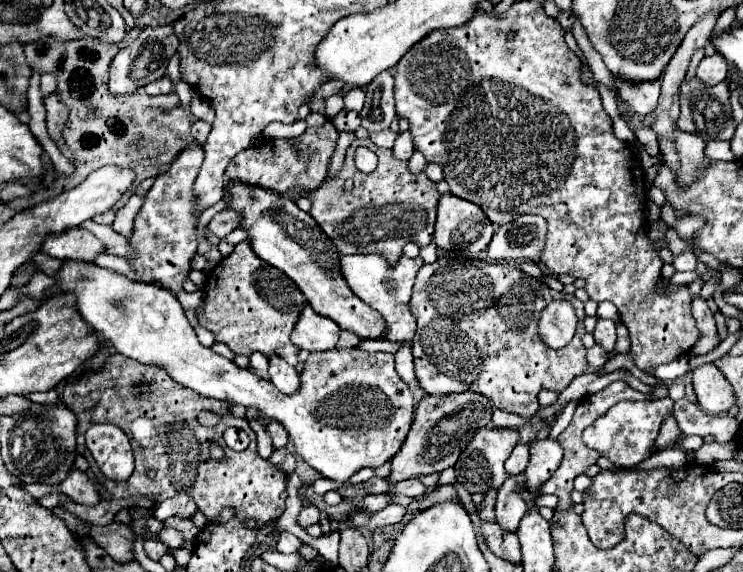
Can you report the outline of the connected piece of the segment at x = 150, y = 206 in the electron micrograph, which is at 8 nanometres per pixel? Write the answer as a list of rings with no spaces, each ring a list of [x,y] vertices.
[[[196,145],[186,149],[166,173],[158,175],[152,189],[146,193],[146,201],[134,219],[134,235],[130,245],[138,251],[138,257],[130,259],[138,277],[144,283],[156,283],[168,287],[172,293],[182,291],[182,281],[188,277],[190,261],[196,253],[198,239],[198,215],[194,215],[194,181],[204,161],[204,147]]]

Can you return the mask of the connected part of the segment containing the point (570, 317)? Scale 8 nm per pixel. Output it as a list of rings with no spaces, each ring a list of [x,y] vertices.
[[[552,301],[540,317],[538,333],[542,341],[552,349],[560,349],[572,341],[574,331],[576,315],[572,305],[568,301]]]

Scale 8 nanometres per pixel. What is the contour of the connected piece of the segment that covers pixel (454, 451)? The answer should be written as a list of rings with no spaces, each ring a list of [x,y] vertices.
[[[464,391],[464,393],[452,393],[448,397],[432,397],[426,395],[416,409],[410,433],[402,445],[402,449],[392,459],[392,469],[386,481],[390,487],[394,487],[398,481],[414,479],[420,475],[440,473],[448,467],[454,467],[460,453],[464,451],[464,445],[472,441],[472,433],[484,425],[492,425],[492,405],[486,397],[480,397],[480,393]]]

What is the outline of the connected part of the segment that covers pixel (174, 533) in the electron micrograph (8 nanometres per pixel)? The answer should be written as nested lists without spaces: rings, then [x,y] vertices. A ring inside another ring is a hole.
[[[172,527],[162,529],[160,535],[158,535],[158,539],[164,541],[164,545],[166,545],[168,549],[180,549],[180,547],[184,547],[184,543],[186,543],[184,535],[182,535],[178,529],[172,529]]]

